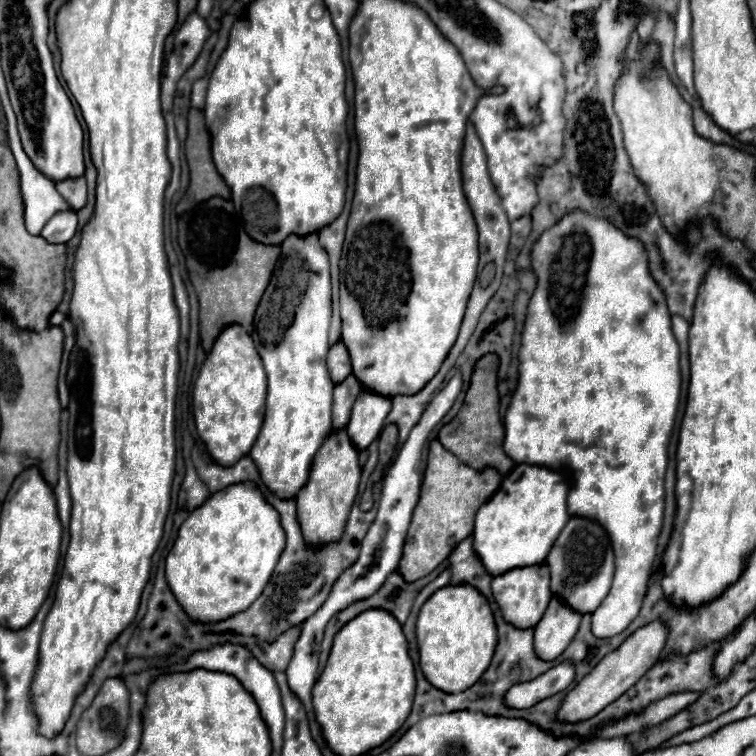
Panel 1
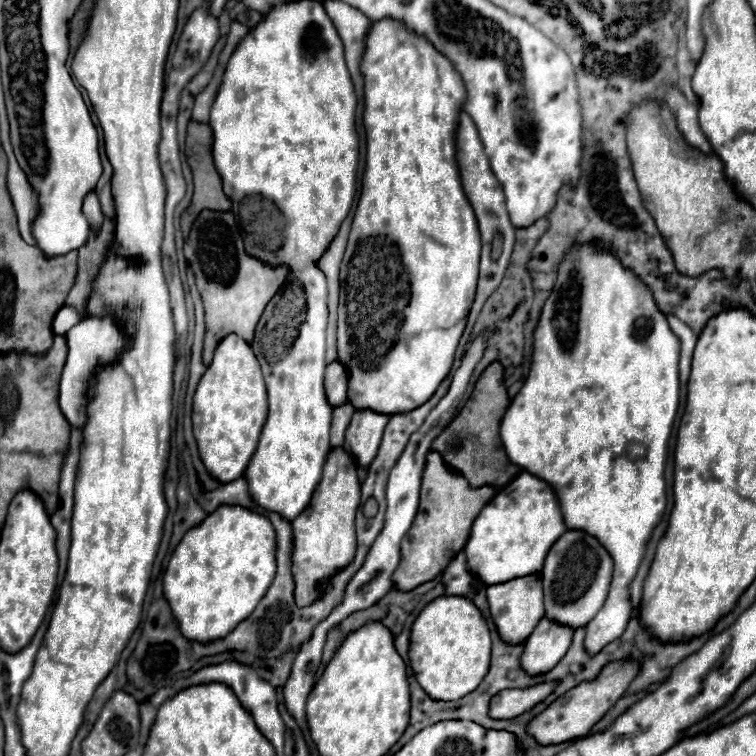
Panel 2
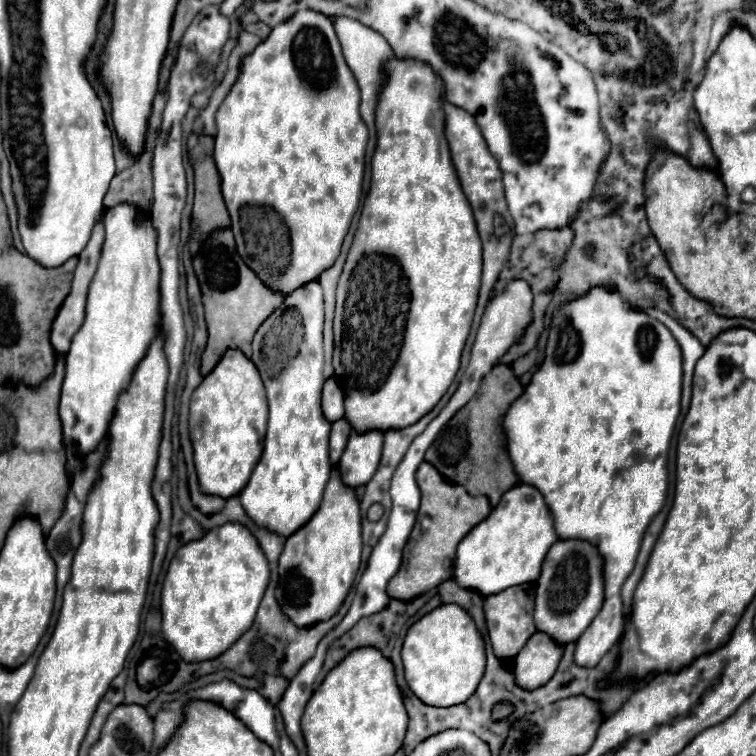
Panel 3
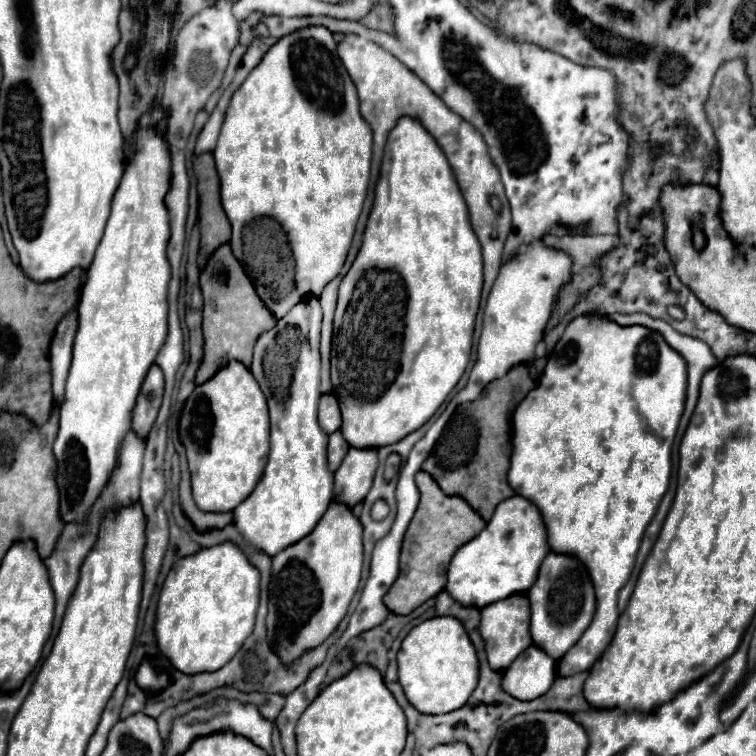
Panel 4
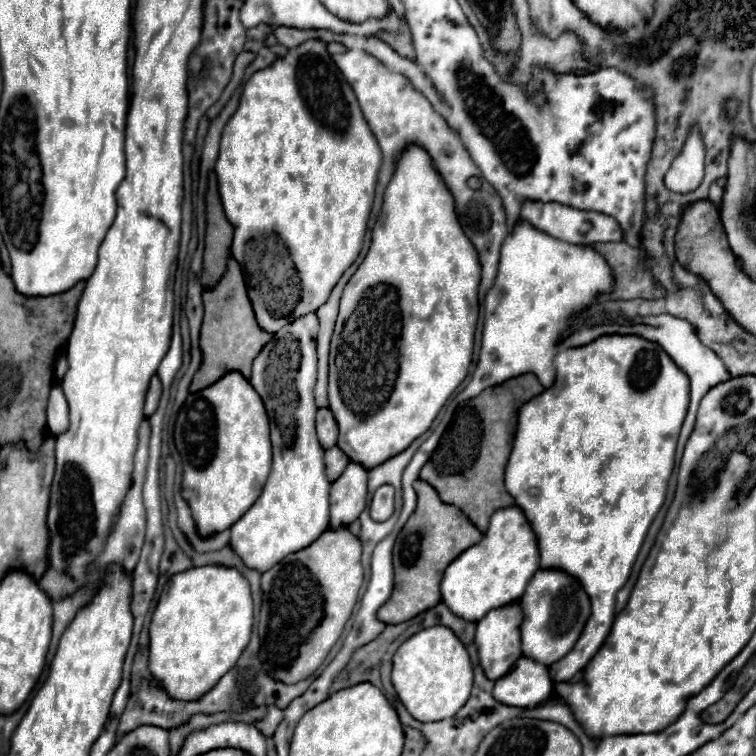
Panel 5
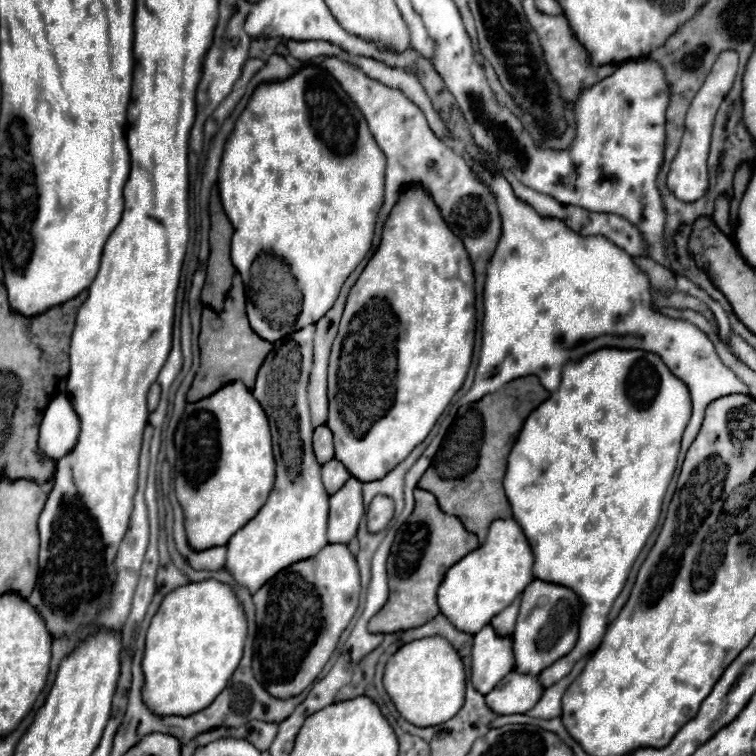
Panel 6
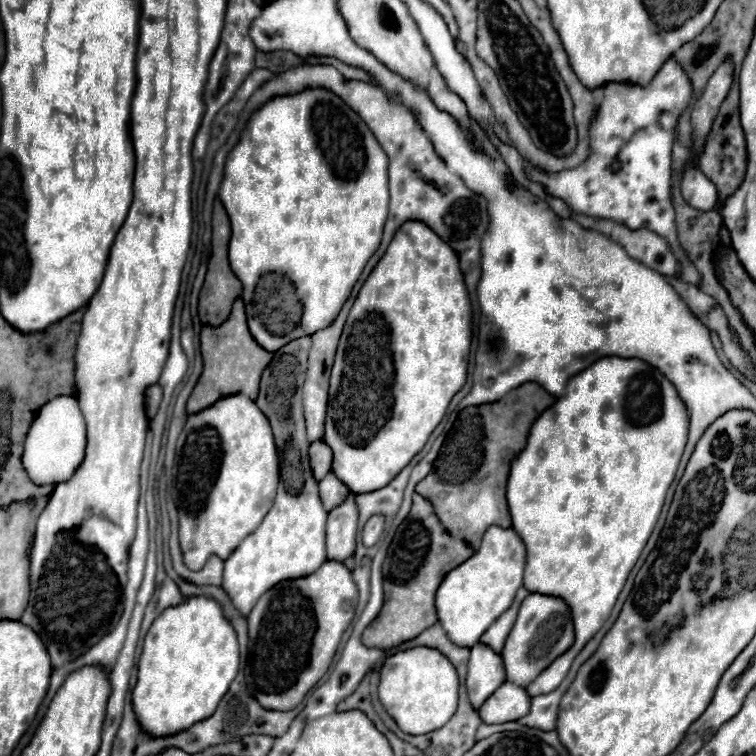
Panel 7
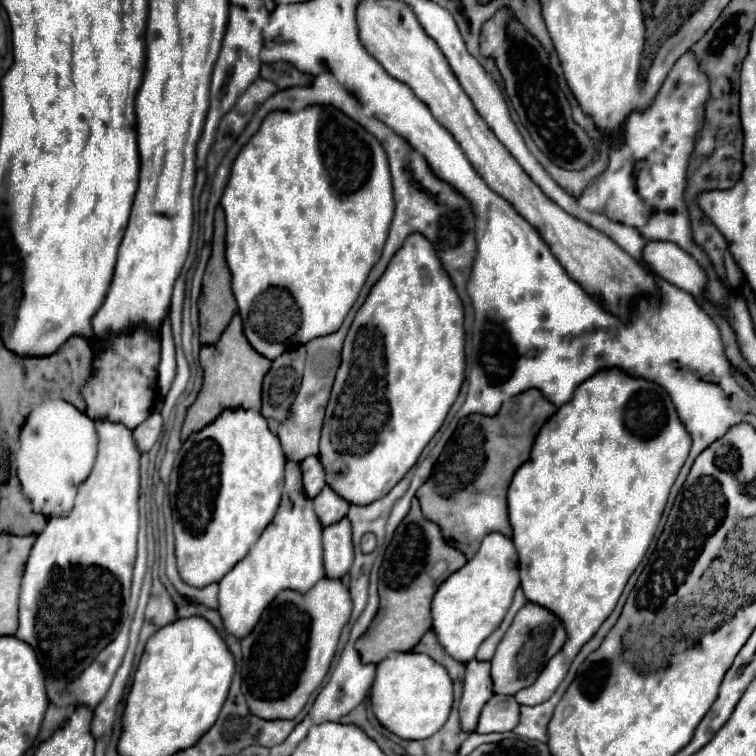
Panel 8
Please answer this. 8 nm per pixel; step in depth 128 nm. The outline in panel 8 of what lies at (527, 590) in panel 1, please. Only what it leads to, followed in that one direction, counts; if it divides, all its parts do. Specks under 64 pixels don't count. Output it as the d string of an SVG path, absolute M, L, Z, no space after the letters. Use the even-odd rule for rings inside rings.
M476 658L468 662L464 676L464 692L460 698L460 716L462 728L474 730L482 706L494 696L490 662L478 662Z

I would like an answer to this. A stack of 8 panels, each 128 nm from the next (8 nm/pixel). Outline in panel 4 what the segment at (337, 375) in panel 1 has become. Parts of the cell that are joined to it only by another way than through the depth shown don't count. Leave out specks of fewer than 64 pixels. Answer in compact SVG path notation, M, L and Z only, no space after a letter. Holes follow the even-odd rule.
M330 392L330 394L324 394L320 398L320 406L318 406L318 422L322 424L324 432L334 432L340 428L342 424L342 412L340 412L340 404L338 404L338 398Z

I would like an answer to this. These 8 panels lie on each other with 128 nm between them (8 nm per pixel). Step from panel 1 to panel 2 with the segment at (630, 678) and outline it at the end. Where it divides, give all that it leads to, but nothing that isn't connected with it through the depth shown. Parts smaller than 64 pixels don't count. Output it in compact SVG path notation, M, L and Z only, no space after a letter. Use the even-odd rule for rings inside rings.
M636 658L606 664L594 680L582 682L576 688L568 690L564 696L554 700L542 714L538 714L528 724L526 728L528 734L532 734L540 744L550 744L550 742L558 744L558 742L566 742L578 736L586 736L590 728L608 712L608 708L612 708L612 704L616 704L622 698L630 682L636 678L638 670L640 670L640 664Z

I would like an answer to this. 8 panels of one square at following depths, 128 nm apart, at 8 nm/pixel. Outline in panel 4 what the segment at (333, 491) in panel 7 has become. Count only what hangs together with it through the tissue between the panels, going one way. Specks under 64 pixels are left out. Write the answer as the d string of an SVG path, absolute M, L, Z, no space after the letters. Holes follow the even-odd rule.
M336 430L334 434L330 434L330 442L328 442L328 468L332 472L338 470L338 466L342 464L348 448L350 446L346 444L346 440L344 440L344 436L342 436L340 430Z

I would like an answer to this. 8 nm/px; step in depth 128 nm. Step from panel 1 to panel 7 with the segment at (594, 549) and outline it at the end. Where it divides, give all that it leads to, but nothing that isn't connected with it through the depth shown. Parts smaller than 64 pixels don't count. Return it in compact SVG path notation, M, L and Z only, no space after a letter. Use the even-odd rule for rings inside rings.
M538 592L528 594L518 610L518 618L500 652L506 666L506 680L518 686L528 686L544 668L548 668L572 644L574 644L574 622L568 604L556 596L546 596ZM550 632L560 632L560 634L550 634Z

